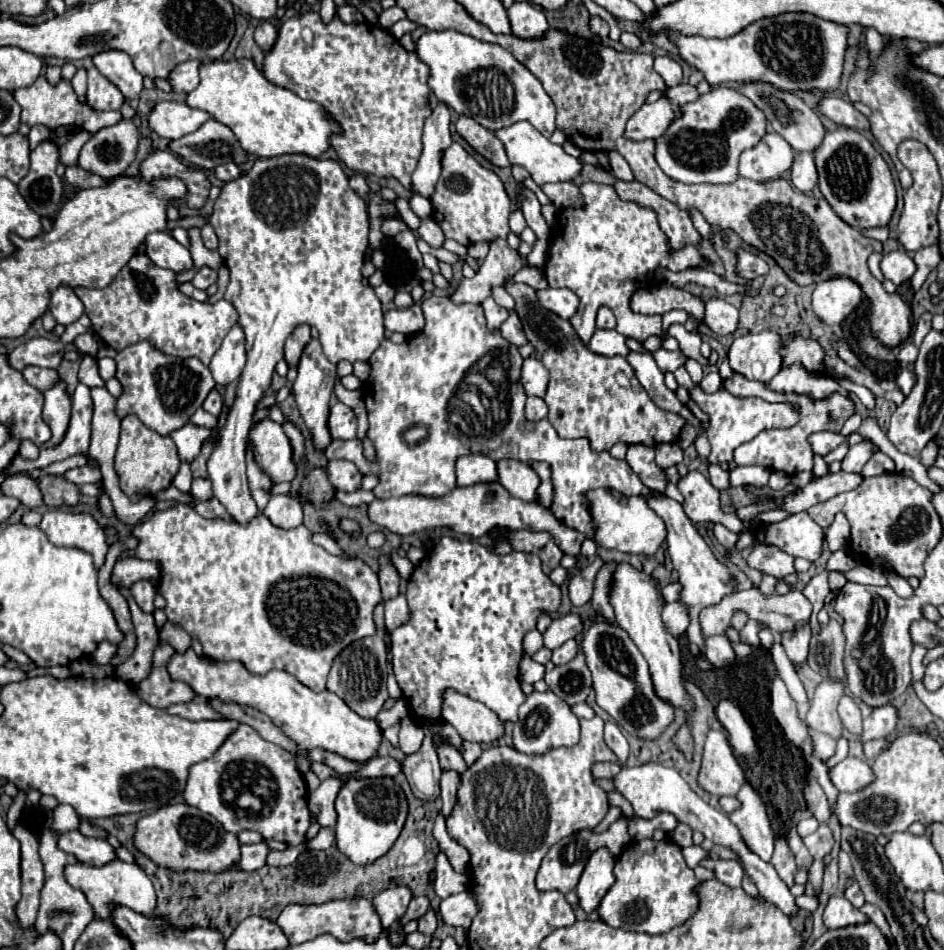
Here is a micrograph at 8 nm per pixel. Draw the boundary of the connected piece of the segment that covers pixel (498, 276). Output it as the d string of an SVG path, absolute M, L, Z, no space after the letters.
M493 240L487 258L479 264L479 272L473 278L461 278L449 300L453 304L481 304L495 286L503 286L521 268L519 252L511 250L507 240Z

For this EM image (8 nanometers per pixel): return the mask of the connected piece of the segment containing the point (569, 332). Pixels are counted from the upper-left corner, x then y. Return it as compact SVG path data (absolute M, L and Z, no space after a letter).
M507 282L505 290L515 298L515 312L523 322L527 340L541 354L541 362L551 374L545 394L545 402L549 406L547 418L559 436L587 438L595 452L609 450L617 442L655 448L659 444L679 440L685 420L653 404L623 356L607 358L593 354L583 340L575 336L575 328L571 328L569 320L559 320L559 316L537 304L537 296L531 286Z

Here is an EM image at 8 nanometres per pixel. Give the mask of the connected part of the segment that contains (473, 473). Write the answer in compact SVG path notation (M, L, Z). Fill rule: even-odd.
M467 454L457 460L457 486L471 486L477 482L495 482L497 462L483 454Z

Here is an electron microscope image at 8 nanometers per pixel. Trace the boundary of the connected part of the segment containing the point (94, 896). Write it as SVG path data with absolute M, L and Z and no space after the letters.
M113 860L101 868L93 868L93 866L85 866L79 862L79 864L71 864L65 868L65 878L73 888L85 894L85 898L93 906L93 912L99 920L111 918L111 904L123 904L135 912L143 912L143 916L151 916L157 906L153 882L147 878L147 874L137 864Z

